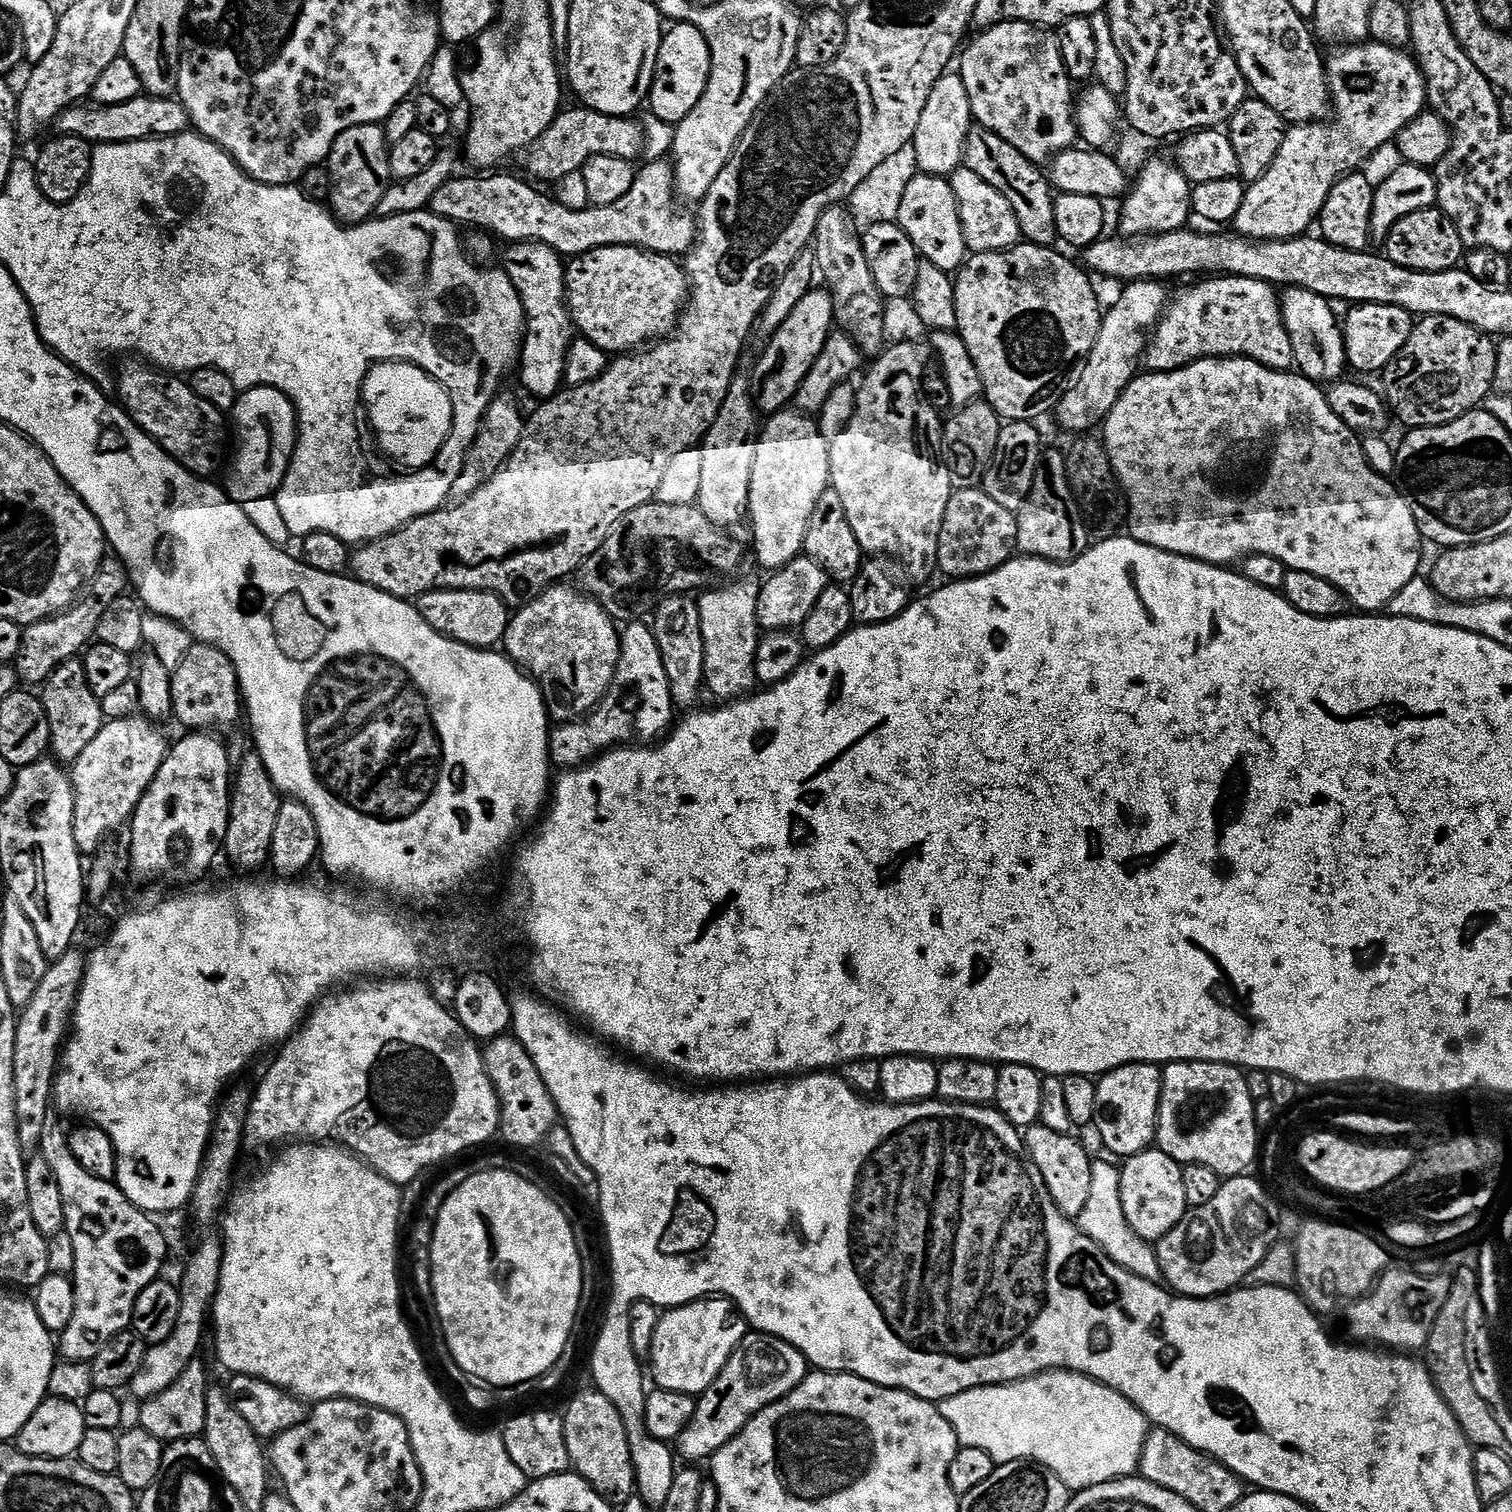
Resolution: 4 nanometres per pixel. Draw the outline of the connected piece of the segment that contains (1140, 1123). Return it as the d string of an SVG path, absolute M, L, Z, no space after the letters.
M1130 1063L1099 1077L1096 1086L1094 1129L1100 1140L1119 1158L1137 1156L1151 1149L1156 1139L1162 1072L1155 1064Z

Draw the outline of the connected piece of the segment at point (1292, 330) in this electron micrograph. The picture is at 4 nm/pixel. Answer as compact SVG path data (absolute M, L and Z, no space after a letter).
M1290 286L1281 295L1280 313L1294 347L1295 367L1308 380L1315 380L1319 384L1339 381L1348 368L1343 327L1332 308L1333 305L1324 296L1305 288Z

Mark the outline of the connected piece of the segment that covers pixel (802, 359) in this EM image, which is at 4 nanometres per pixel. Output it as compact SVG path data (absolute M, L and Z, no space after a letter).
M811 290L794 308L771 340L762 348L764 357L756 364L756 369L750 372L751 387L758 397L758 404L765 413L775 414L785 407L784 404L793 399L802 386L806 374L812 368L812 361L822 354L828 337L834 331L834 313L832 297L827 291Z

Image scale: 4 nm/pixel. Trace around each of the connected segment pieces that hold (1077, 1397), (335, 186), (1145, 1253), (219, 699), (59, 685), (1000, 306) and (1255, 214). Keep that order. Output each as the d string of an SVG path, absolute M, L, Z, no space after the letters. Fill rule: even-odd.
M1045 1370L1038 1376L1028 1376L1024 1380L1015 1380L1013 1384L991 1384L989 1388L975 1388L969 1392L963 1392L939 1401L938 1407L942 1418L946 1418L946 1422L950 1422L954 1434L959 1438L963 1447L986 1450L986 1454L990 1454L990 1458L996 1461L997 1465L1009 1464L1015 1460L1027 1460L1041 1464L1054 1474L1058 1474L1058 1478L1062 1478L1062 1482L1069 1490L1093 1488L1099 1484L1109 1484L1112 1480L1131 1477L1139 1467L1140 1454L1144 1449L1144 1439L1148 1437L1150 1431L1148 1417L1122 1394L1118 1394L1113 1388L1107 1388L1104 1384L1098 1383L1097 1380L1091 1380L1089 1376L1082 1376L1079 1372L1067 1370Z
M380 124L354 126L338 134L326 161L332 179L330 208L337 220L351 226L373 219L378 202L382 202L386 190L393 183L388 161L389 147L388 135Z
M1104 1160L1098 1161L1096 1169L1094 1168L1095 1164L1091 1169L1092 1177L1088 1180L1088 1201L1080 1212L1080 1220L1078 1219L1080 1231L1127 1272L1132 1272L1143 1280L1159 1281L1160 1263L1156 1261L1155 1247L1134 1234L1126 1222L1120 1202L1120 1168L1116 1166L1111 1168Z
M193 643L190 654L182 658L175 672L172 673L172 712L188 730L204 730L207 724L232 724L242 716L242 697L240 683L236 677L234 666L222 650L218 650L215 644Z
M73 658L64 664L59 664L43 685L42 699L46 718L50 722L51 751L53 753L56 751L55 755L61 761L75 762L82 754L82 750L86 750L86 746L90 746L90 742L98 738L106 723L100 697L92 693L86 682L83 659Z
M1021 242L1015 248L1009 248L1002 252L977 252L959 269L958 275L954 280L956 286L956 309L958 310L956 332L962 338L962 342L966 342L966 350L970 350L970 358L974 358L974 366L978 366L978 374L982 378L982 386L984 387L983 399L1004 422L1013 420L1036 422L1039 421L1038 418L1043 412L1048 412L1051 408L1053 411L1054 405L1059 401L1060 397L1069 391L1070 385L1074 380L1074 369L1083 365L1084 361L1088 359L1094 342L1100 333L1102 307L1100 308L1100 300L1096 297L1096 292L1092 289L1091 282L1088 281L1089 273L1079 263L1076 265L1074 261L1067 260L1062 253L1055 252L1056 250L1052 246Z
M1356 42L1351 46L1344 46L1341 52L1336 52L1332 57L1326 60L1326 77L1328 79L1328 94L1330 97L1331 107L1337 108L1336 121L1333 124L1320 124L1324 122L1309 122L1307 124L1298 124L1287 129L1284 141L1282 142L1282 150L1278 150L1278 158L1274 158L1274 162L1270 166L1270 170L1266 170L1266 174L1262 174L1262 178L1251 181L1247 185L1244 193L1244 201L1238 210L1234 221L1234 228L1239 235L1249 237L1253 240L1290 240L1300 238L1305 235L1304 232L1308 227L1317 223L1322 206L1326 202L1326 198L1330 194L1332 187L1336 185L1337 180L1345 174L1352 174L1357 171L1356 168L1363 160L1368 160L1383 144L1391 145L1396 139L1396 135L1404 129L1407 124L1413 120L1415 116L1419 116L1426 108L1426 85L1424 82L1424 73L1420 71L1420 65L1407 51L1391 48L1385 44L1377 44L1375 42ZM1350 76L1364 76L1368 80L1348 80Z

